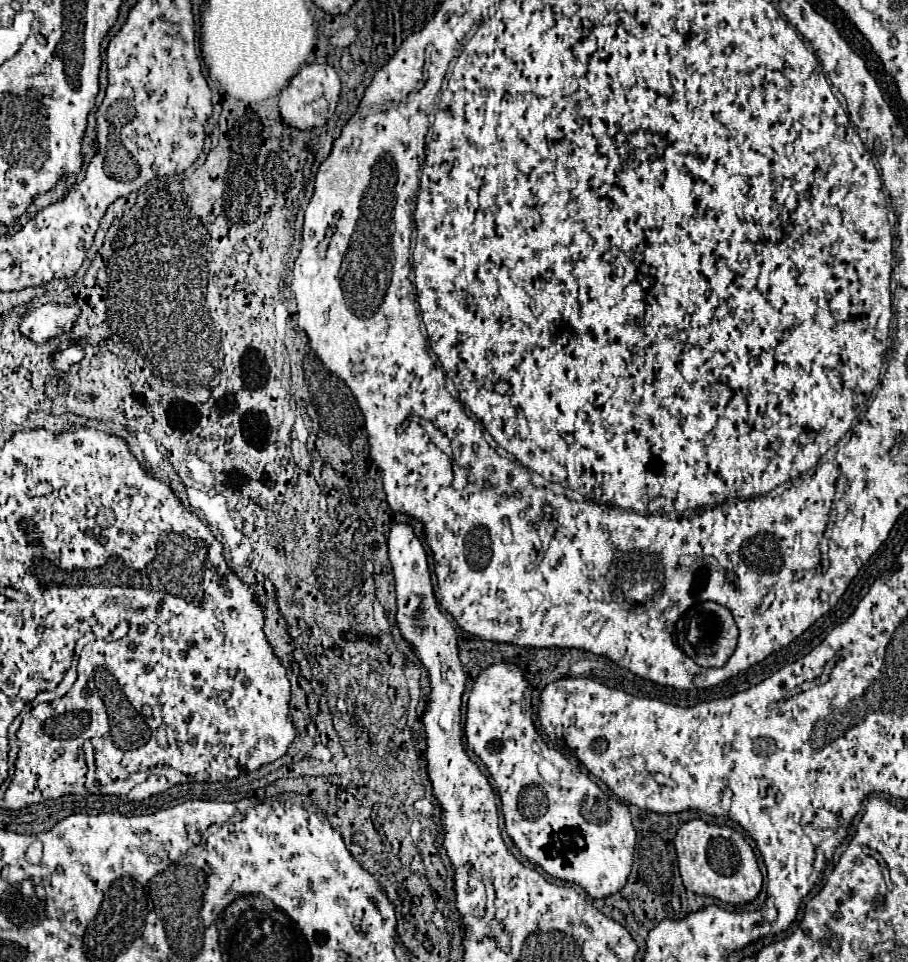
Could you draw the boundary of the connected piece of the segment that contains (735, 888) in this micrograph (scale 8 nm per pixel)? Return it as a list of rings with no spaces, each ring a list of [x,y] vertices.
[[[692,819],[680,827],[674,843],[682,883],[688,891],[716,897],[728,905],[744,905],[758,897],[762,889],[762,873],[758,869],[756,855],[746,839],[734,829]]]

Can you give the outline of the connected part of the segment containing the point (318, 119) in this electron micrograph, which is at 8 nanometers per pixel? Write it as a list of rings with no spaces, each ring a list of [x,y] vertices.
[[[310,63],[306,65],[296,77],[292,77],[290,85],[280,93],[280,115],[288,127],[294,129],[312,129],[326,125],[336,111],[336,105],[340,103],[340,79],[332,65],[328,63]]]

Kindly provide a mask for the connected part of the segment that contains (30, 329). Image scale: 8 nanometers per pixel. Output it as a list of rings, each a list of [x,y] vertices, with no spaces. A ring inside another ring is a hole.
[[[48,303],[36,311],[26,313],[22,319],[20,331],[32,341],[44,343],[58,333],[66,333],[78,315],[80,315],[80,309],[76,305],[66,307],[58,303]]]

